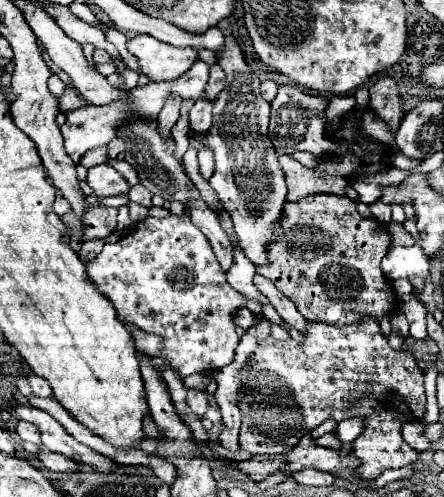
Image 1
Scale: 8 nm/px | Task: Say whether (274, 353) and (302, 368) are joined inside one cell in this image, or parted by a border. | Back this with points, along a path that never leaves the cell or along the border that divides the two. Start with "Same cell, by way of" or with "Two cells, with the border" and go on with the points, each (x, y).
Same cell, by way of (285, 371)

